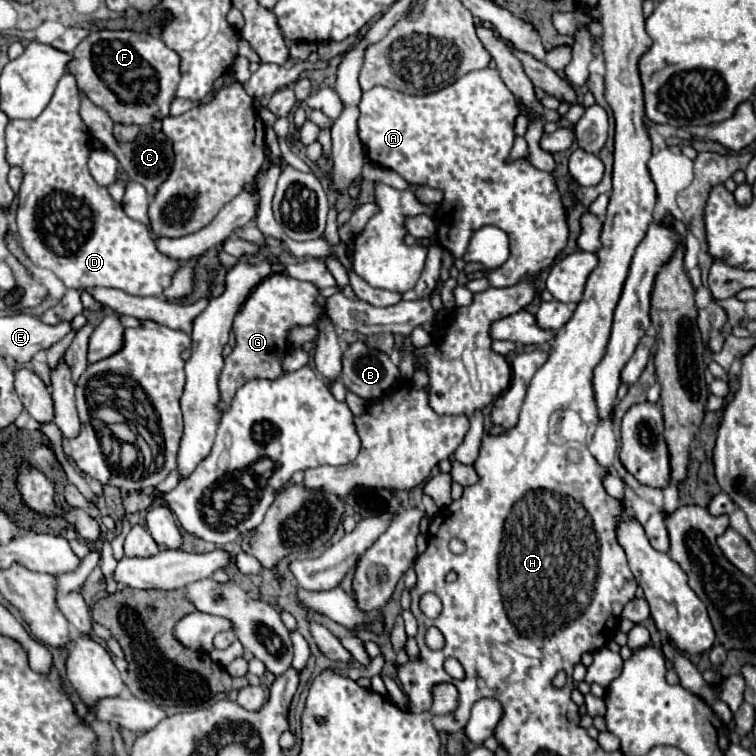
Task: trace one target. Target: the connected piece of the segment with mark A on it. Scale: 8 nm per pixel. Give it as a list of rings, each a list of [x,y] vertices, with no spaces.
[[[483,68],[469,72],[455,84],[427,96],[409,96],[383,86],[375,86],[363,92],[359,110],[359,136],[365,142],[369,158],[373,162],[395,170],[409,184],[441,188],[445,192],[445,198],[439,204],[439,212],[435,212],[433,218],[437,224],[439,244],[447,248],[455,258],[461,258],[465,254],[469,238],[479,226],[491,224],[507,232],[511,240],[509,260],[494,270],[486,269],[480,263],[470,262],[465,266],[466,273],[482,271],[490,286],[505,288],[517,284],[525,276],[539,276],[539,272],[549,268],[557,254],[563,252],[569,228],[553,176],[549,172],[533,168],[525,158],[513,164],[505,164],[505,158],[509,156],[515,142],[513,124],[519,114],[519,106],[509,88],[503,84],[497,70]]]

